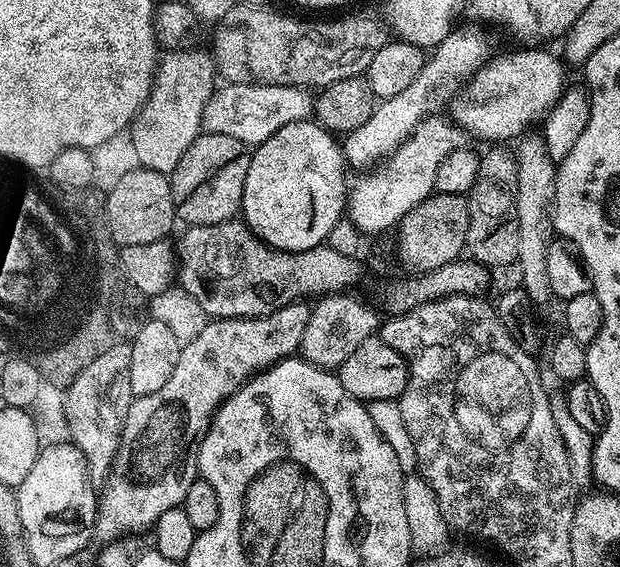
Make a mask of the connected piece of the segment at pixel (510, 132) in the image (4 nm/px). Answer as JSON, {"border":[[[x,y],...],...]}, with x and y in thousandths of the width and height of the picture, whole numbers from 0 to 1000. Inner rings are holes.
{"border":[[[881,85],[835,86],[842,88],[810,95],[792,109],[790,104],[779,108],[750,139],[752,153],[726,180],[723,201],[731,215],[753,238],[779,243],[784,254],[816,254],[821,243],[840,245],[860,224],[855,220],[865,208],[879,210],[915,150],[908,111],[898,93],[885,95]]]}

